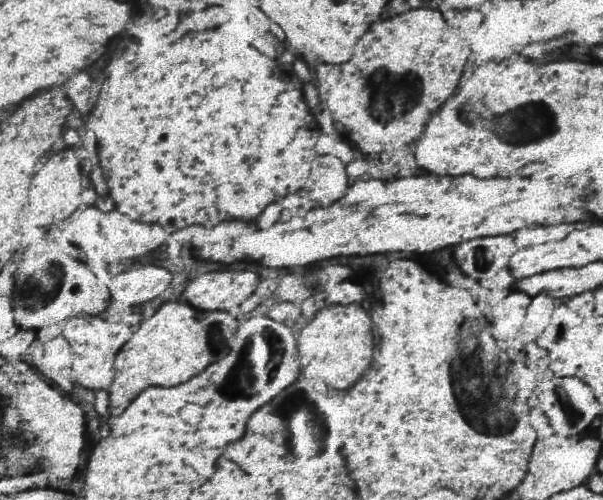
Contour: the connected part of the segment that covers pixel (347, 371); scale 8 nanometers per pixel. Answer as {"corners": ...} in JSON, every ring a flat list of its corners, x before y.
{"corners":[[359,303,327,305,299,333,299,363,309,379,323,381,333,389,349,389,371,365,373,359,373,321]]}

